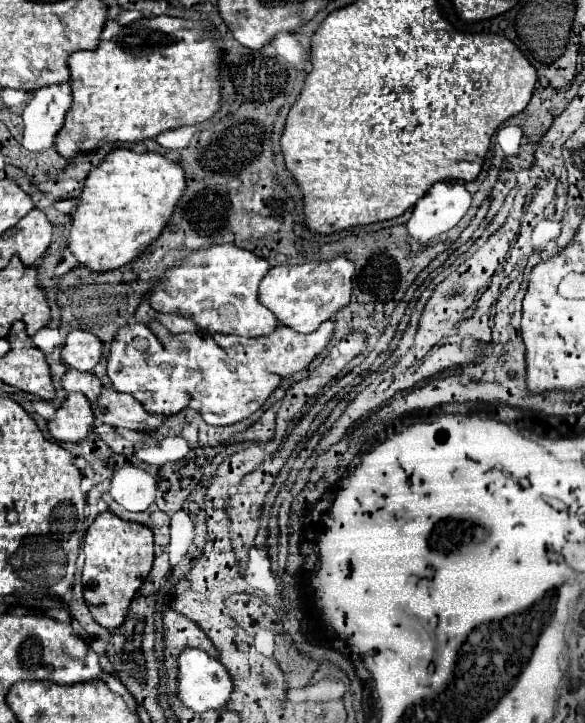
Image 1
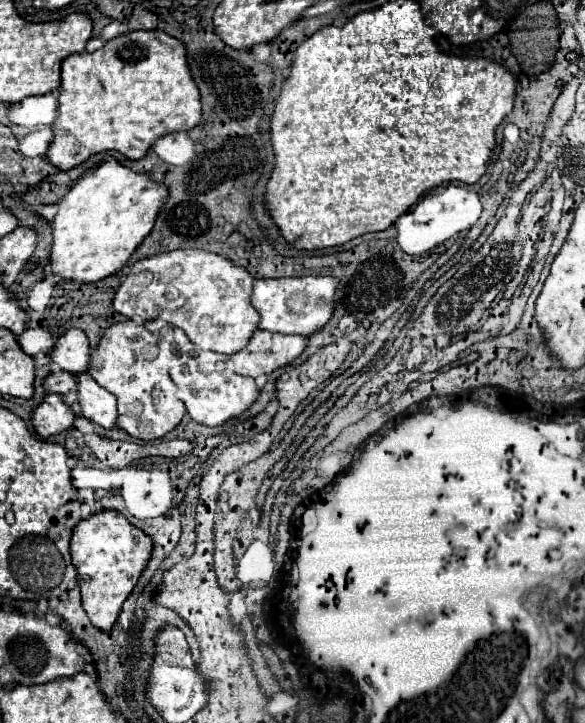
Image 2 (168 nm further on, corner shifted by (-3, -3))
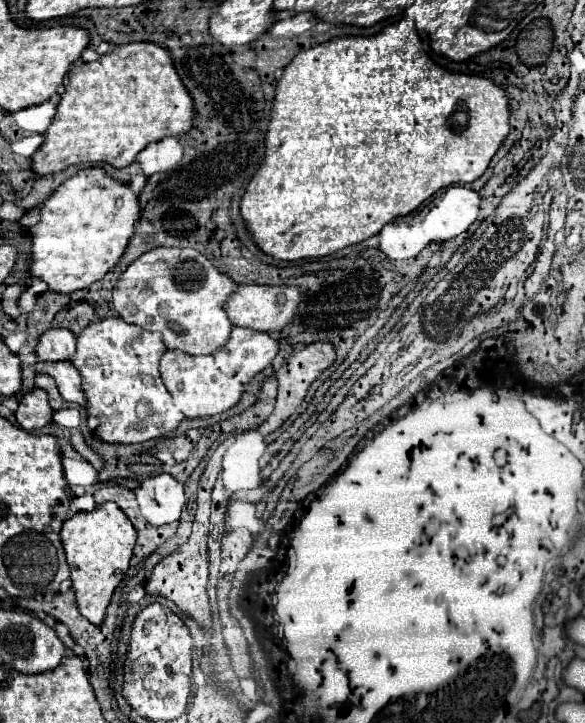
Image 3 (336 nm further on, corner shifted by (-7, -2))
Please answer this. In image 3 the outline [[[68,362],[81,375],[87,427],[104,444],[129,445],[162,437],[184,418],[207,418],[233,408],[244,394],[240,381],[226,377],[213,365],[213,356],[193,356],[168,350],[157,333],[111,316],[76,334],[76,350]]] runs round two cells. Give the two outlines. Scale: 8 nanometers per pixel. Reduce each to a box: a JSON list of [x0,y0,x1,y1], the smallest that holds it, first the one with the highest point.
[[68,316,184,445],[159,350,244,418]]

